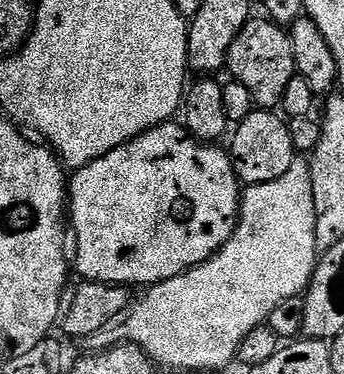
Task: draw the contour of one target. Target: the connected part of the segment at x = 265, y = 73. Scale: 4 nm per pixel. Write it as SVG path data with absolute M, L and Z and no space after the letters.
M266 16L251 17L240 36L232 42L226 70L233 81L244 84L244 88L252 92L255 107L268 111L281 107L284 88L288 88L288 80L296 77L289 33Z

